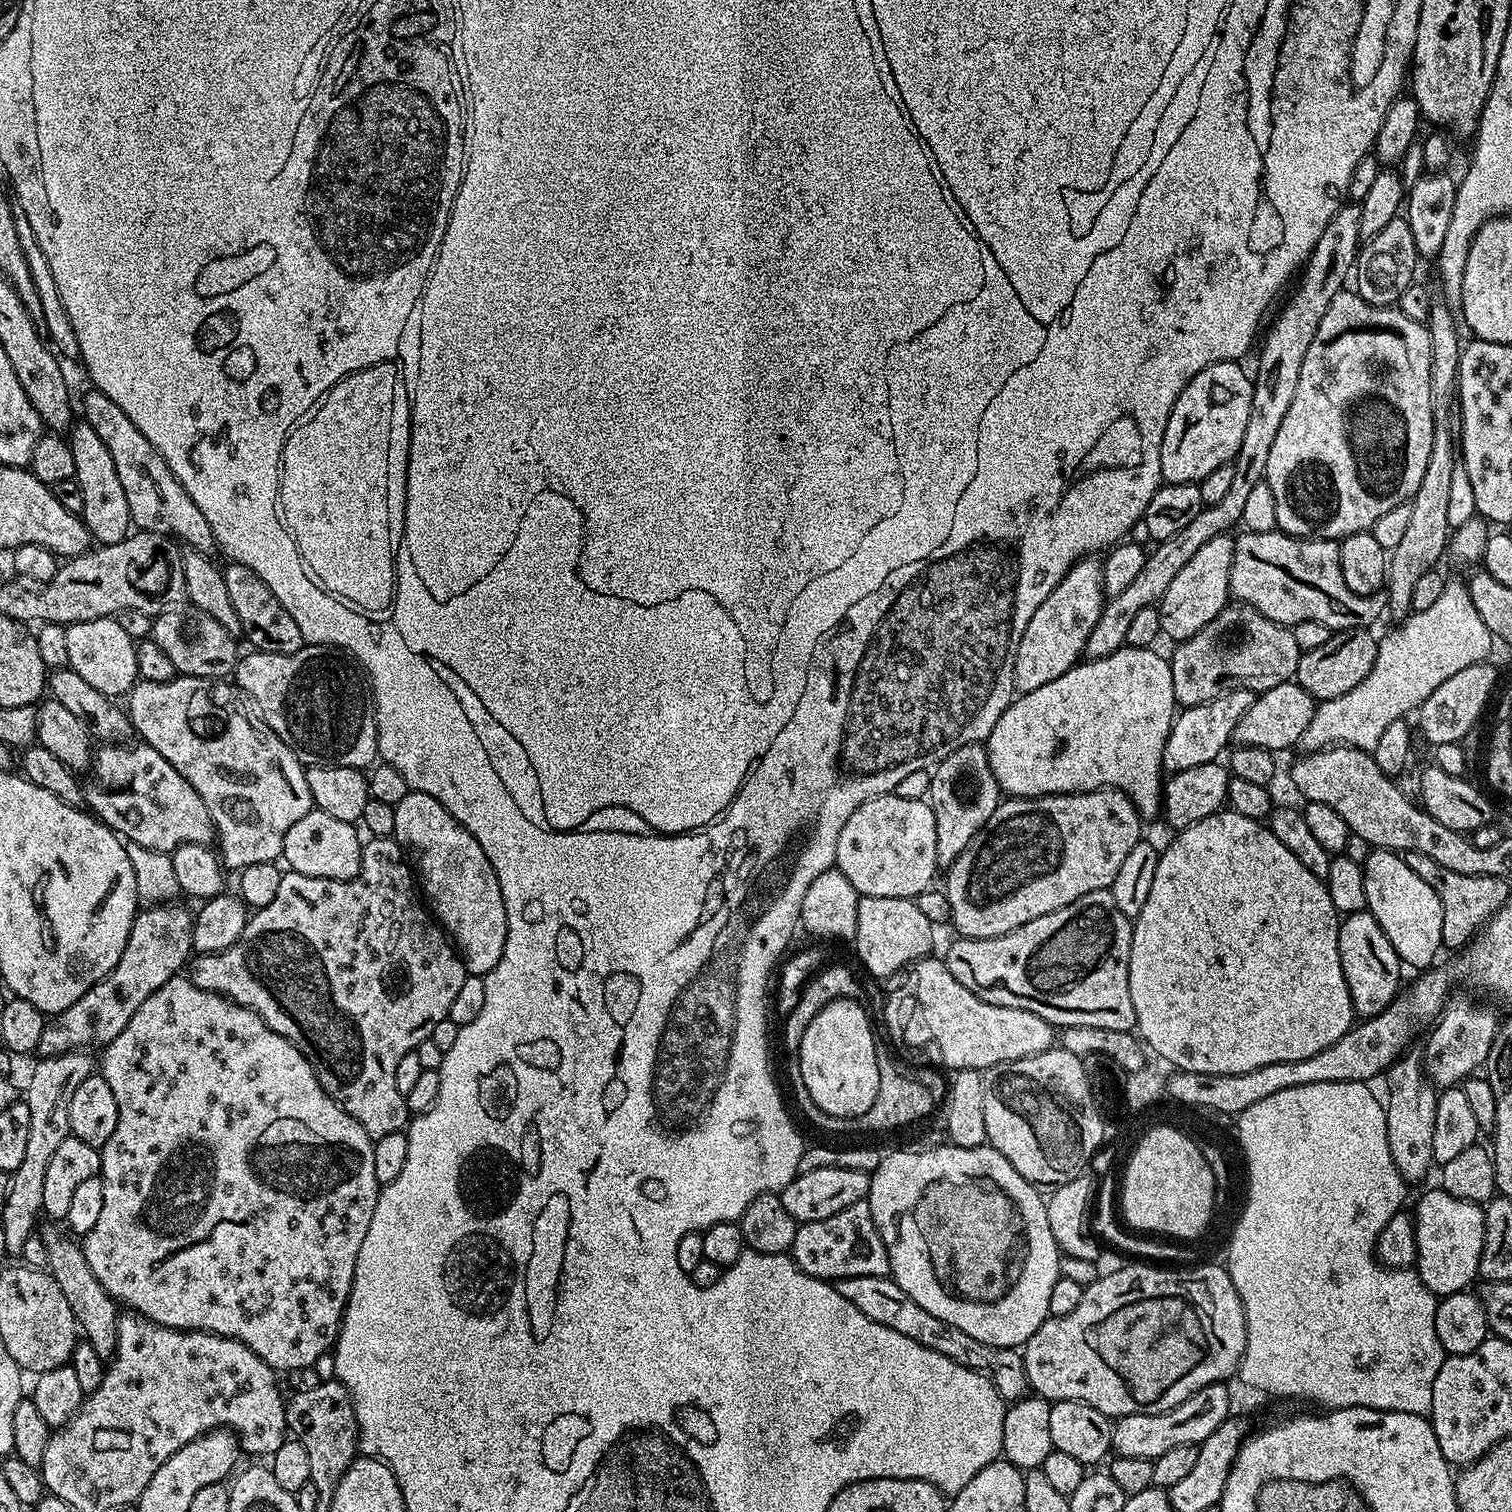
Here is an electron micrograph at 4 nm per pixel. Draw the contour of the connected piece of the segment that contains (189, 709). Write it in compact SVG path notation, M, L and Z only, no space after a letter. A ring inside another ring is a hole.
M178 674L175 678L166 682L140 680L132 687L131 692L126 697L127 716L132 721L135 735L143 743L149 744L154 750L158 750L158 754L162 754L162 758L166 758L166 762L170 762L170 766L174 766L174 770L178 770L178 774L182 774L182 778L186 778L186 782L190 782L190 786L194 786L194 790L198 790L202 802L206 802L206 810L210 814L212 824L216 827L216 840L218 845L220 844L218 852L222 857L222 864L225 869L239 870L250 866L254 862L279 861L284 854L286 830L290 830L290 826L294 826L294 822L298 822L298 818L302 818L307 812L313 811L314 808L310 786L306 786L305 765L301 764L294 754L294 750L290 750L290 746L286 742L282 742L282 738L278 738L278 734L274 734L274 730L270 730L268 723L254 711L252 699L235 682L229 682L224 678L216 678L216 698L214 696L210 698L208 679L209 677L206 676L181 676ZM208 714L214 714L216 718L214 720L202 720Z

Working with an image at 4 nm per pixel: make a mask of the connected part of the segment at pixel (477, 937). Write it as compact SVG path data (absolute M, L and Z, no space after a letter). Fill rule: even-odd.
M410 790L406 798L394 806L394 838L404 849L414 869L427 907L458 949L465 973L469 976L487 976L494 966L498 966L502 950L506 950L508 923L506 906L502 902L502 886L498 886L498 874L494 874L494 866L490 866L490 858L486 858L486 848L480 845L479 835L466 830L466 826L462 826L439 802L430 798L430 794Z

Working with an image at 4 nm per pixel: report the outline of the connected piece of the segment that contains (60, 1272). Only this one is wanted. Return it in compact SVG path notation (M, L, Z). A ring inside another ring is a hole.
M41 1227L38 1232L42 1242L46 1242L47 1271L51 1272L54 1282L58 1282L66 1302L70 1302L70 1310L74 1314L76 1327L82 1333L83 1339L90 1346L94 1346L94 1350L98 1350L100 1356L111 1358L116 1352L116 1335L120 1325L118 1305L112 1299L112 1295L104 1289L102 1282L94 1278L94 1270L90 1270L90 1264L86 1262L83 1247L71 1235L63 1231L60 1233L56 1229L59 1227L48 1227L52 1228Z

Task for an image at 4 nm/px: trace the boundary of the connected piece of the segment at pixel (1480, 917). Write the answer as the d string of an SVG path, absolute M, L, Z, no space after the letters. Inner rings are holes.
M1417 852L1407 853L1406 859L1410 870L1414 870L1418 878L1423 878L1434 889L1434 894L1438 894L1438 902L1442 902L1442 945L1445 949L1463 949L1510 898L1509 881L1502 878L1454 874L1454 870L1446 870L1446 866L1438 866L1434 858L1426 858L1426 854Z

